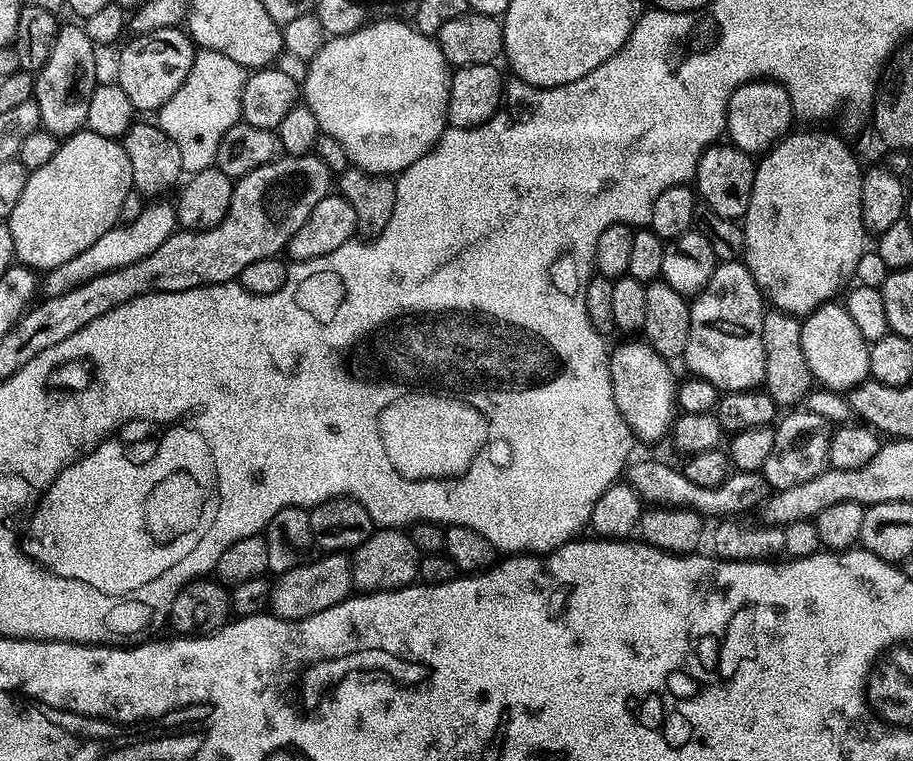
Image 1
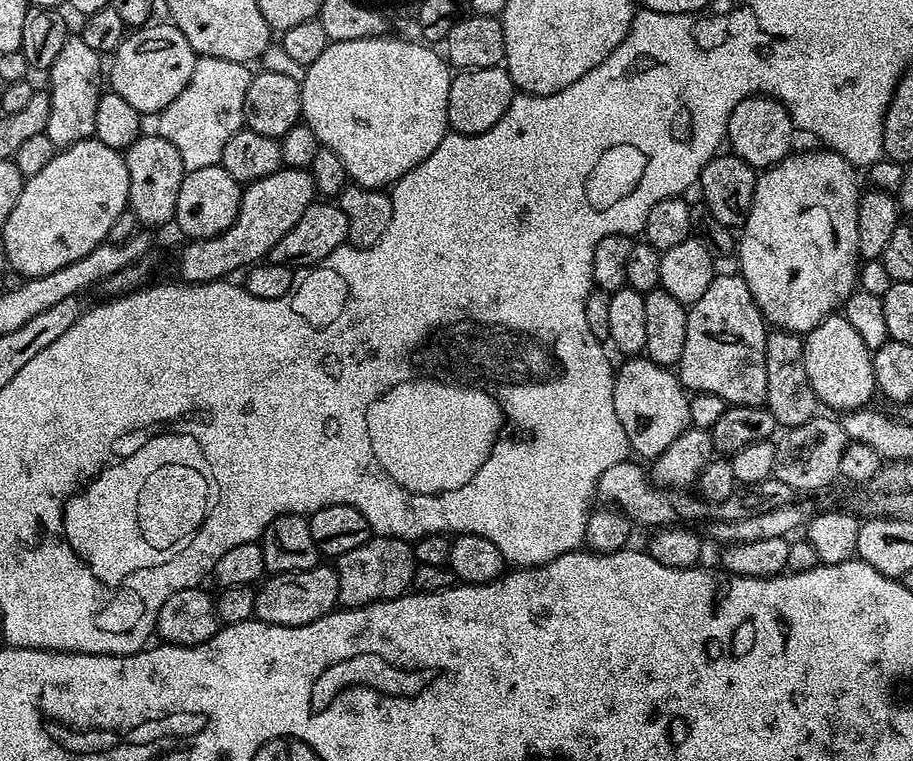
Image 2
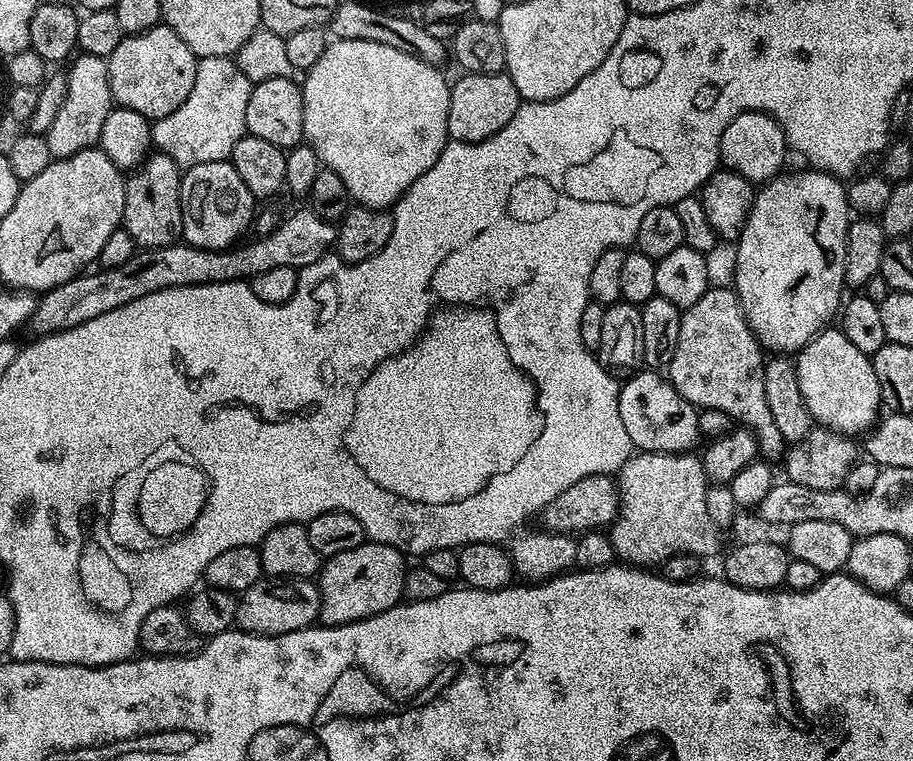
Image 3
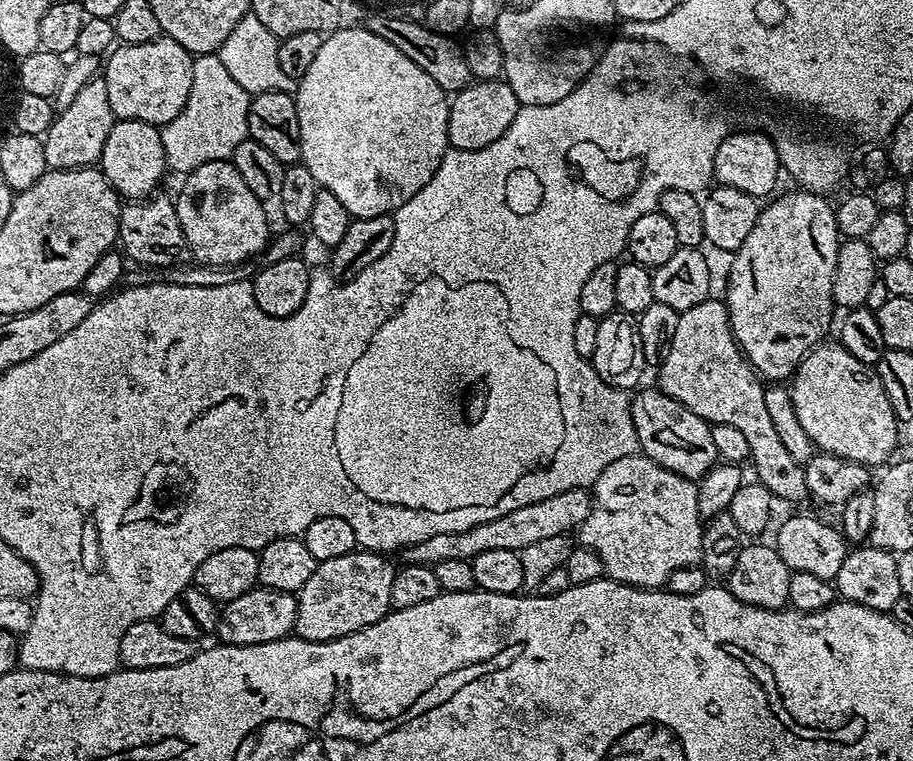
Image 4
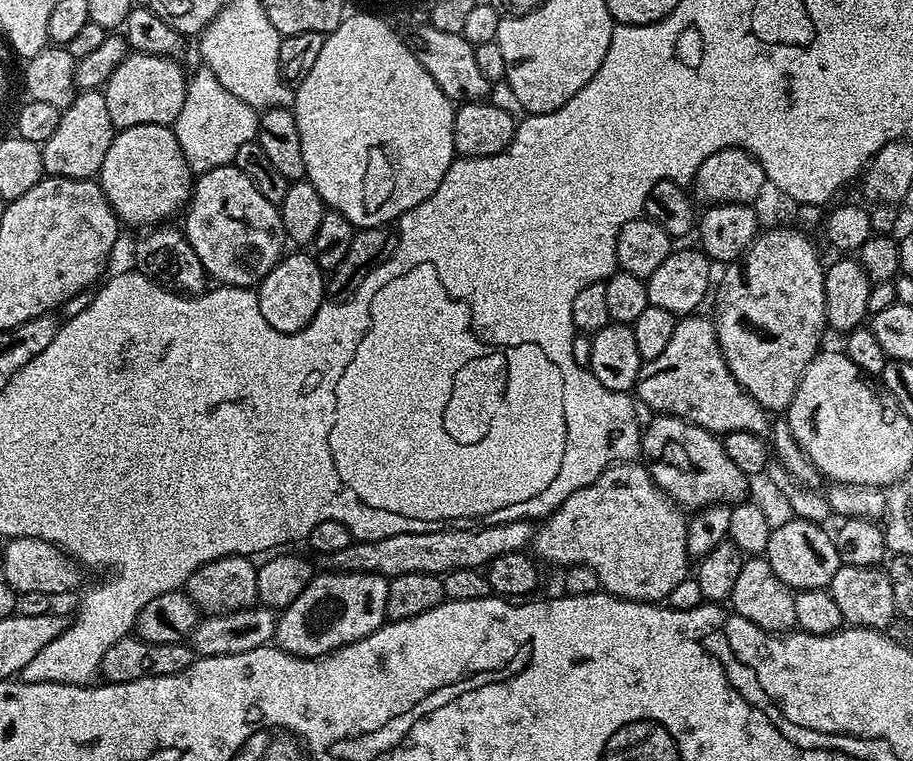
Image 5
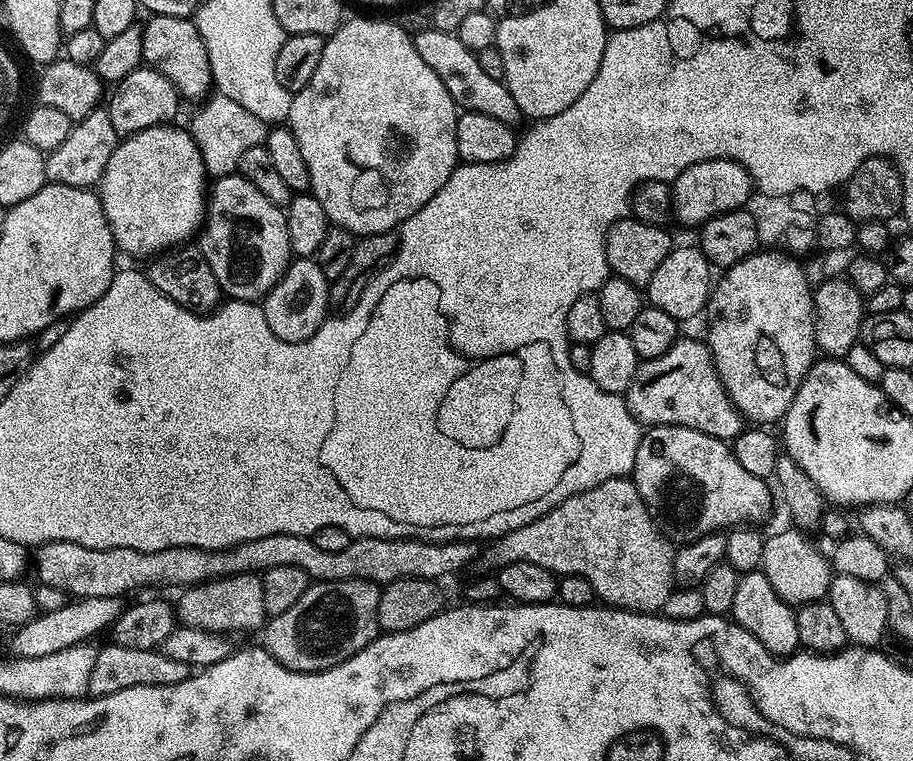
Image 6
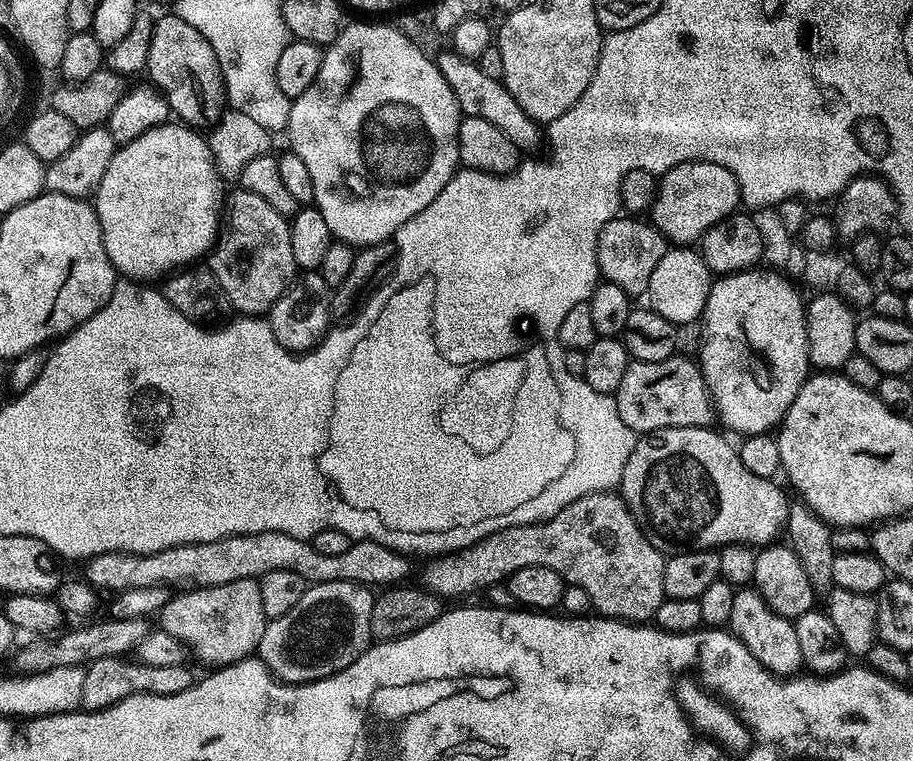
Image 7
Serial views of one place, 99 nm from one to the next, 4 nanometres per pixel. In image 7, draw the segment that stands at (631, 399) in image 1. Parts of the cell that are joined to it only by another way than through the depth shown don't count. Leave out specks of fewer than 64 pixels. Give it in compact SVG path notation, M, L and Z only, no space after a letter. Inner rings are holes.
M711 427L707 428L663 428L657 432L649 432L641 435L636 441L634 450L624 467L624 473L618 485L619 495L624 504L630 510L630 514L640 526L640 531L644 533L646 539L652 543L662 554L675 554L685 550L719 550L726 544L747 544L749 546L768 546L781 535L782 529L788 520L789 498L784 497L782 489L776 485L775 479L759 477L752 474L743 465L739 451L724 436L712 432Z

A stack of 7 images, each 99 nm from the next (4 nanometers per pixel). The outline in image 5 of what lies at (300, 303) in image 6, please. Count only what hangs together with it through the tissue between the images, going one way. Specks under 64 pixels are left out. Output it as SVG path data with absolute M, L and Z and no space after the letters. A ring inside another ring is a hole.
M304 250L289 254L283 255L270 274L266 274L256 292L262 318L266 318L266 322L279 332L302 330L326 302L326 273L320 269L315 257Z

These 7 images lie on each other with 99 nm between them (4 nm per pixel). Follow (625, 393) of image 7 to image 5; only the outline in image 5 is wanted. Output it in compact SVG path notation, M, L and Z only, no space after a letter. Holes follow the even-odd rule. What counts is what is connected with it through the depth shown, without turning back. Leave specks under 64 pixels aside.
M700 315L679 319L662 354L641 363L634 389L635 399L641 405L644 403L653 408L653 413L676 416L715 436L750 431L762 439L769 439L772 420L767 409L750 398L731 374L717 340L715 323Z

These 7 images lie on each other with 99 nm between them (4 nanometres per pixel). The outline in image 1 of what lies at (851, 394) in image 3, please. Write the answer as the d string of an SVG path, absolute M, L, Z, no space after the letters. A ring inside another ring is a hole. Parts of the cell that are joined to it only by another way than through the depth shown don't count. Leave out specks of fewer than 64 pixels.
M829 302L818 306L801 323L802 351L812 371L812 379L825 389L836 393L847 393L869 379L870 354L868 341L864 340L857 323L840 302Z

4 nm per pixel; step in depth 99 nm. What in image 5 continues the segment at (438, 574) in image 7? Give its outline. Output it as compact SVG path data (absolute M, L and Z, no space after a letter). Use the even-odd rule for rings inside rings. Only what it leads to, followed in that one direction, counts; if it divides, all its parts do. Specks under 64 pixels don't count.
M643 463L613 464L597 480L590 482L590 486L574 490L574 494L570 494L570 498L558 505L541 524L544 525L533 531L531 551L548 564L590 566L590 570L598 574L601 589L611 596L640 600L643 604L664 602L678 582L689 579L690 557L686 550L688 520L677 504L652 481L652 475Z

